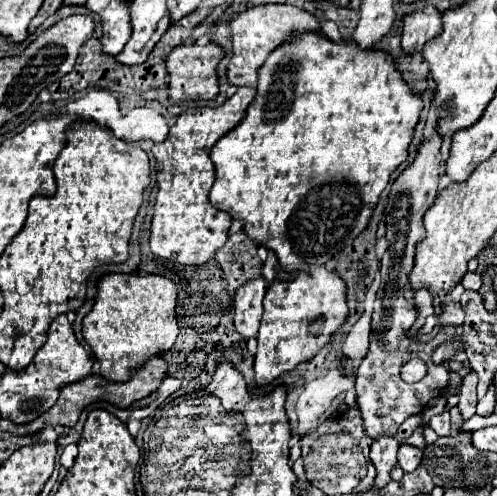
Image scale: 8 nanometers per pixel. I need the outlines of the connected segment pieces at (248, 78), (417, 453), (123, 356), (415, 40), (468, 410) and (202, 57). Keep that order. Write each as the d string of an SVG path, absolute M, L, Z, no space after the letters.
M266 3L248 7L246 11L234 13L228 23L232 35L232 57L226 67L226 77L236 87L256 87L258 69L266 61L268 53L276 49L278 43L290 39L294 31L320 31L320 23L304 9L298 9L288 3Z
M406 443L400 445L400 449L398 449L398 465L404 471L414 471L420 465L420 459L422 459L422 449L406 445Z
M108 273L100 277L92 311L82 321L82 335L102 365L100 367L102 377L106 377L108 381L126 381L130 377L130 371L138 369L144 361L172 349L178 335L178 323L176 323L176 313L174 313L176 297L178 297L176 283L164 275Z
M424 7L422 11L410 13L404 17L402 49L406 53L422 51L426 41L436 37L442 29L442 13L436 7Z
M470 371L462 379L460 393L458 393L458 397L460 397L458 407L460 407L464 419L470 419L476 413L476 383L478 383L478 375L474 371Z
M208 43L204 47L200 45L178 45L170 51L166 59L166 69L170 75L168 91L170 91L170 103L180 103L186 99L214 99L218 95L218 79L216 79L216 65L222 59L224 51Z

